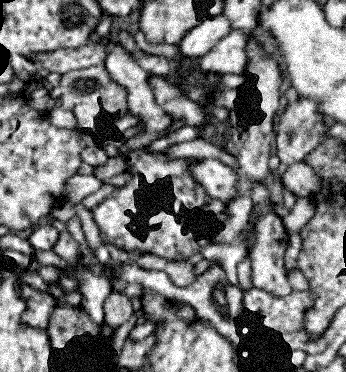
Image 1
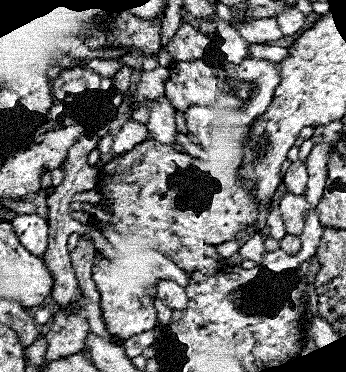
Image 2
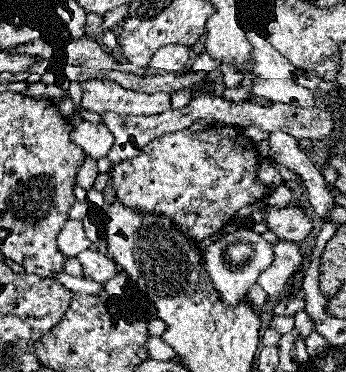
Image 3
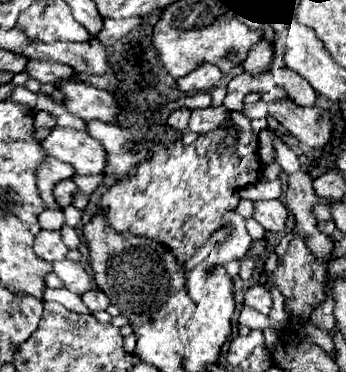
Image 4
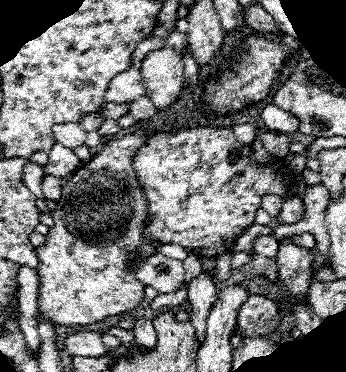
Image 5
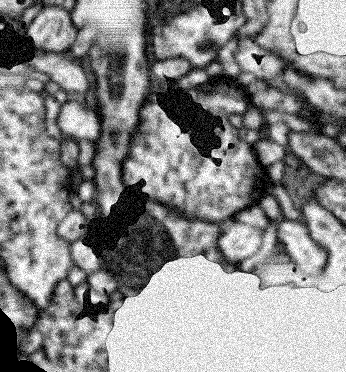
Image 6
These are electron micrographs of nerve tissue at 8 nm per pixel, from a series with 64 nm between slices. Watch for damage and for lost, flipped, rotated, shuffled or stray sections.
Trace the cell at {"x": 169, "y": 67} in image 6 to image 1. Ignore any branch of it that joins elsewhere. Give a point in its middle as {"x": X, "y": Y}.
{"x": 203, "y": 38}

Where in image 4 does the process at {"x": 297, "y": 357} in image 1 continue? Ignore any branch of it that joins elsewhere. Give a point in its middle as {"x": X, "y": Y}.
{"x": 241, "y": 348}

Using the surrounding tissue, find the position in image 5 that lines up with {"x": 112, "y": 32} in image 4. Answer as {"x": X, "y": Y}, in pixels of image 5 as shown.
{"x": 267, "y": 28}

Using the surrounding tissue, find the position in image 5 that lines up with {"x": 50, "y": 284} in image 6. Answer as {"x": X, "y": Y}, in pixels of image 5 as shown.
{"x": 16, "y": 150}

